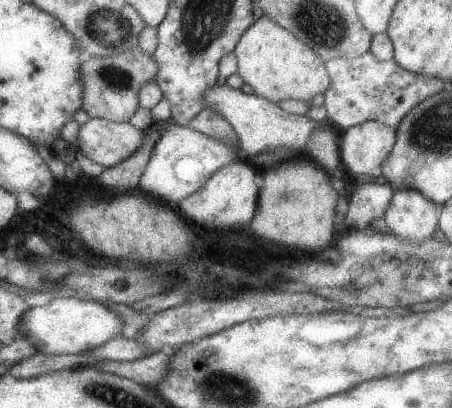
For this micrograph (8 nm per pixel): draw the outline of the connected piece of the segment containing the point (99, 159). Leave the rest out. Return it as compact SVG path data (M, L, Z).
M90 118L77 131L79 152L89 161L104 168L111 168L126 159L141 144L145 131L132 127L128 122L111 122L104 118Z

